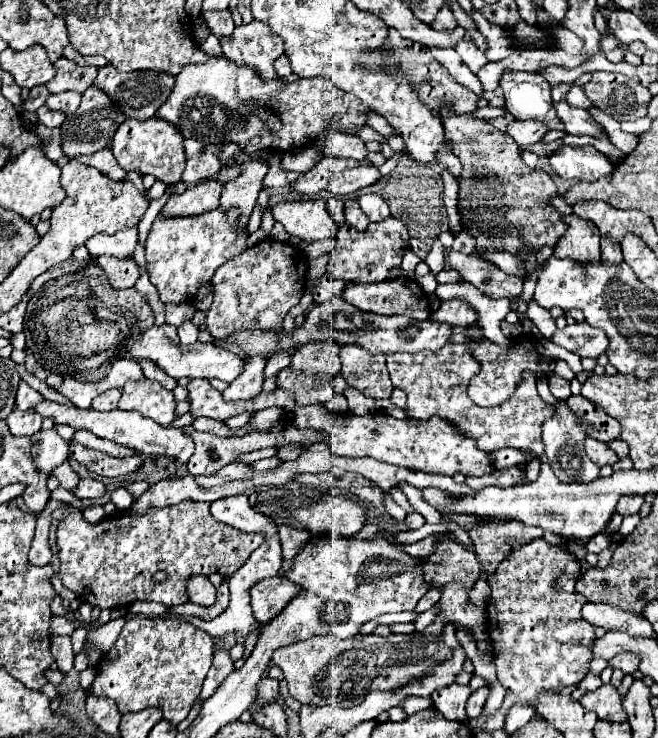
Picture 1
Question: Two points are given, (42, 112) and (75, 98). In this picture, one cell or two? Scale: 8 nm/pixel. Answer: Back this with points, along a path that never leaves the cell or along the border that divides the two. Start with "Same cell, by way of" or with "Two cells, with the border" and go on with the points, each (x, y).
Two cells, with the border (46, 106), (49, 107), (49, 109), (52, 109), (53, 111), (64, 113), (66, 115), (66, 118)

